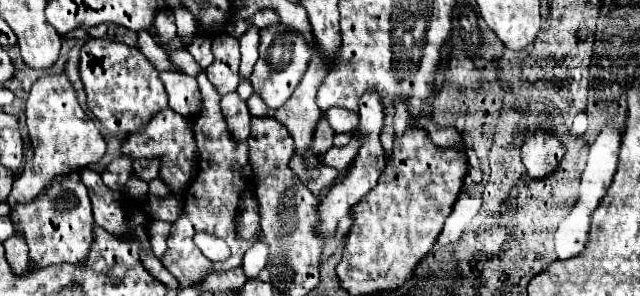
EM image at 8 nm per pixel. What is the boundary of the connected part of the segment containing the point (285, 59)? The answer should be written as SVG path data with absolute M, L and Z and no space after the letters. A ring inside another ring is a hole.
M283 24L267 26L259 30L259 60L251 74L251 84L255 94L259 94L269 108L283 106L293 94L295 86L303 78L303 70L307 70L307 62L311 60L311 52L307 50L307 42L295 34L295 30L287 30Z

